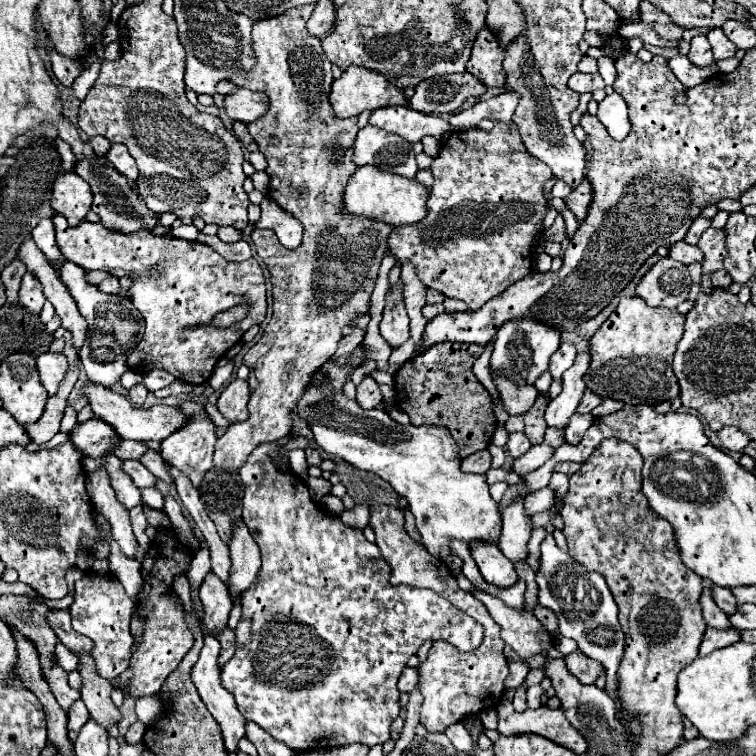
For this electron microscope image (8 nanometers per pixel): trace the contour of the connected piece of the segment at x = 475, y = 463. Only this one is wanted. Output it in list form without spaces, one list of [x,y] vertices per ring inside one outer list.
[[[480,450],[480,452],[474,452],[466,458],[462,458],[460,468],[464,468],[464,472],[472,472],[472,474],[486,474],[486,470],[490,470],[490,462],[492,462],[490,452]]]

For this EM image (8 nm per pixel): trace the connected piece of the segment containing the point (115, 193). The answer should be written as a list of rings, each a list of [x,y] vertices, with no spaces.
[[[82,160],[76,164],[76,172],[90,184],[92,194],[94,194],[94,202],[92,202],[92,210],[102,218],[102,224],[110,230],[120,230],[120,232],[136,232],[140,228],[154,228],[156,226],[156,218],[152,214],[152,210],[146,206],[146,202],[134,192],[134,188],[130,186],[130,182],[116,172],[112,166],[96,166],[90,160]]]

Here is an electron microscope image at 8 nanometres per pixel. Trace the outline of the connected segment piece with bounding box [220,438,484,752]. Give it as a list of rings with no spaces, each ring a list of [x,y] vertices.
[[[286,440],[260,444],[238,470],[246,490],[242,520],[260,548],[262,566],[252,588],[240,598],[242,618],[234,630],[236,652],[224,664],[220,682],[236,698],[246,720],[256,722],[292,750],[384,744],[390,738],[390,724],[400,712],[396,682],[406,660],[426,640],[450,640],[460,652],[472,652],[482,644],[484,628],[432,590],[392,586],[378,546],[368,542],[362,530],[344,526],[338,516],[328,516],[310,498],[304,482],[284,474],[268,458],[268,452],[278,450]]]

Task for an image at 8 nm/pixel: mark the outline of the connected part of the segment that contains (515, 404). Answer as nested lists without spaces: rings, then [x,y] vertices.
[[[494,376],[492,382],[496,384],[496,390],[500,392],[508,414],[526,414],[536,402],[538,390],[534,386],[512,384],[512,380],[504,380],[504,376]]]

